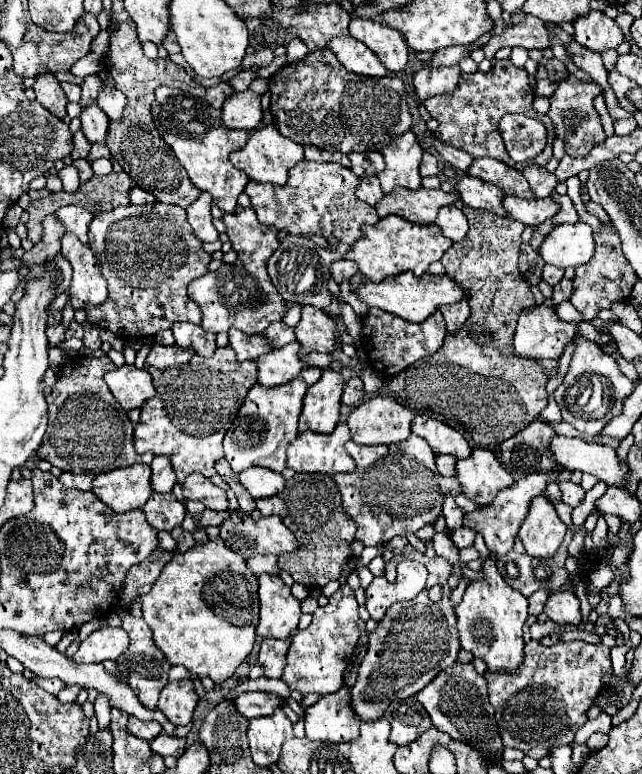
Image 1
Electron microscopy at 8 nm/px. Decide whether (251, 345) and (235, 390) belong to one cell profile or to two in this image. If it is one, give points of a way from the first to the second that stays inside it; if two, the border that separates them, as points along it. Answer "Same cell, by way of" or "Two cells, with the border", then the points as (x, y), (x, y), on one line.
Two cells, with the border (230, 345), (230, 348), (234, 350), (236, 358), (240, 362), (256, 361)

